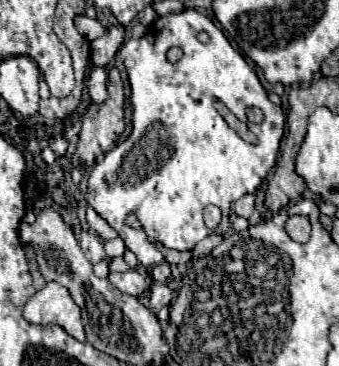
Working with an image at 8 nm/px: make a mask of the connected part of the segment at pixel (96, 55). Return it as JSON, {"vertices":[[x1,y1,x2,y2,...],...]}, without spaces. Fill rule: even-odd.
{"vertices":[[113,26,109,28,101,38,91,42,91,62,93,66,107,66,113,56,117,54,119,46,123,44,125,30,123,26]]}

